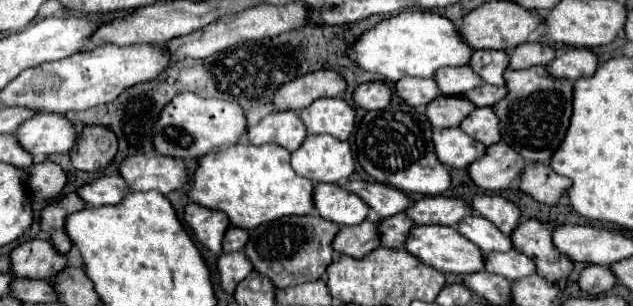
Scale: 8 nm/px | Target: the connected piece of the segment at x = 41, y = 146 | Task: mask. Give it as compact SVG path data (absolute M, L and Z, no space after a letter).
M40 113L28 119L16 133L20 145L32 155L52 155L52 153L70 153L78 139L80 131L64 115Z

